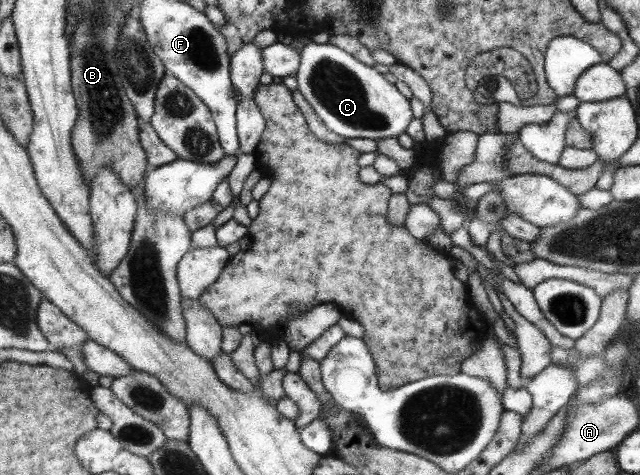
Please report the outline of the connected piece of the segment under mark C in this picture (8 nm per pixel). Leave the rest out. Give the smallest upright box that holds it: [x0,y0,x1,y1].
[294,40,413,140]

